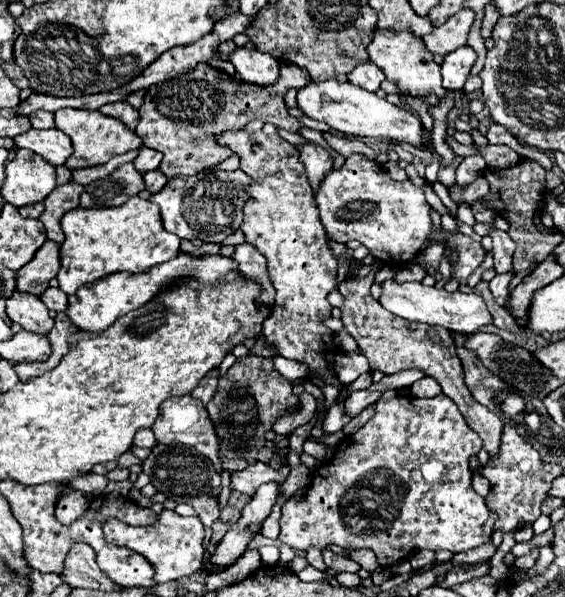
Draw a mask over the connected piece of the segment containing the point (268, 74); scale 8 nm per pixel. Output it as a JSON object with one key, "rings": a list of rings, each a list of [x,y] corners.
{"rings":[[[236,48],[232,56],[222,56],[224,60],[232,62],[244,82],[256,86],[270,86],[280,78],[280,62],[274,60],[270,54],[258,50]]]}

